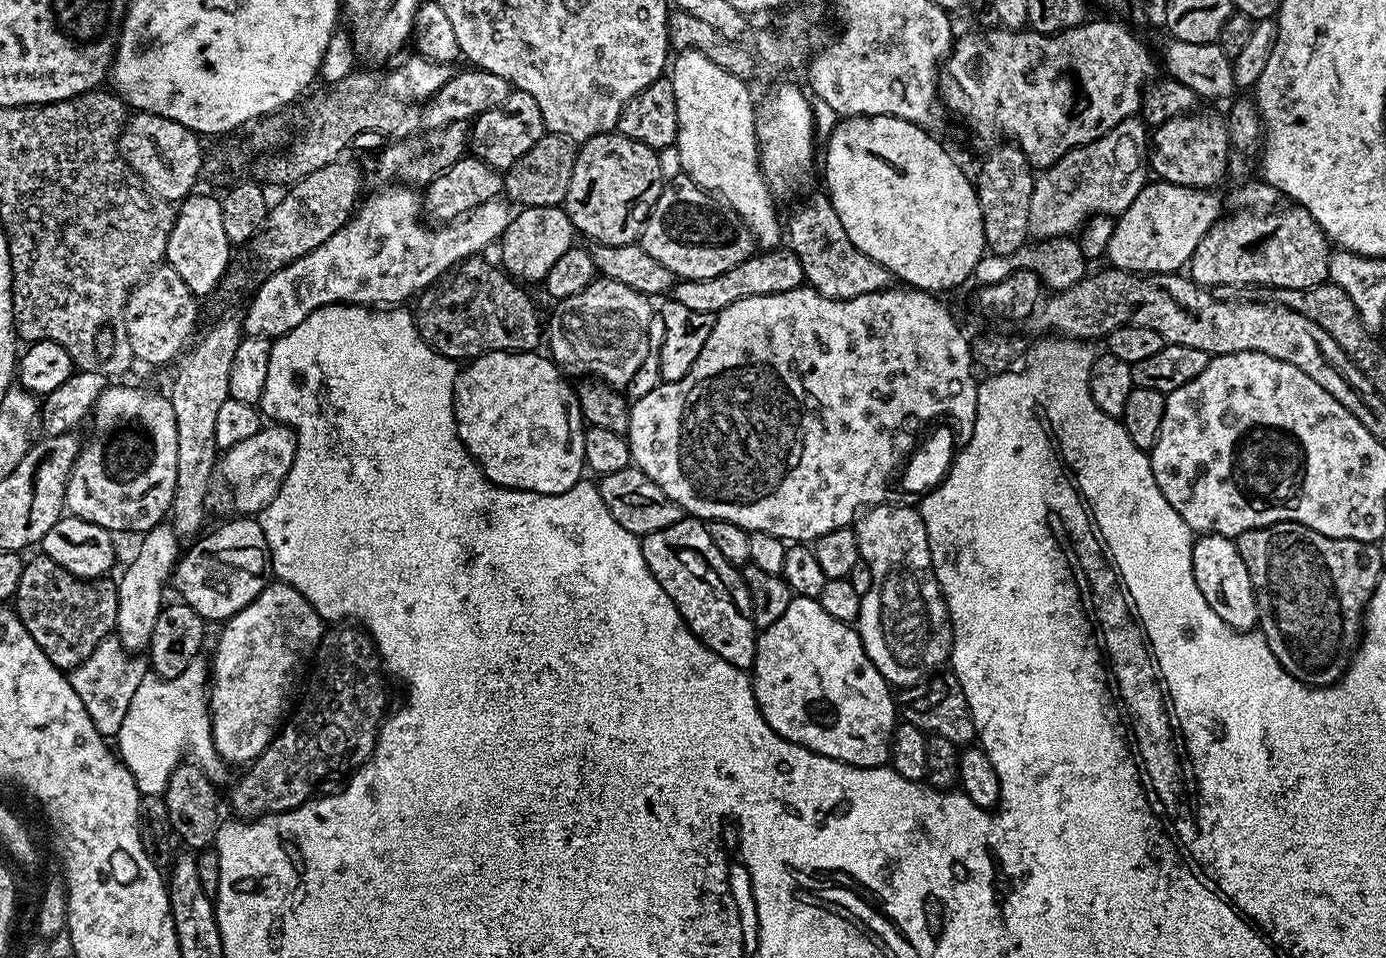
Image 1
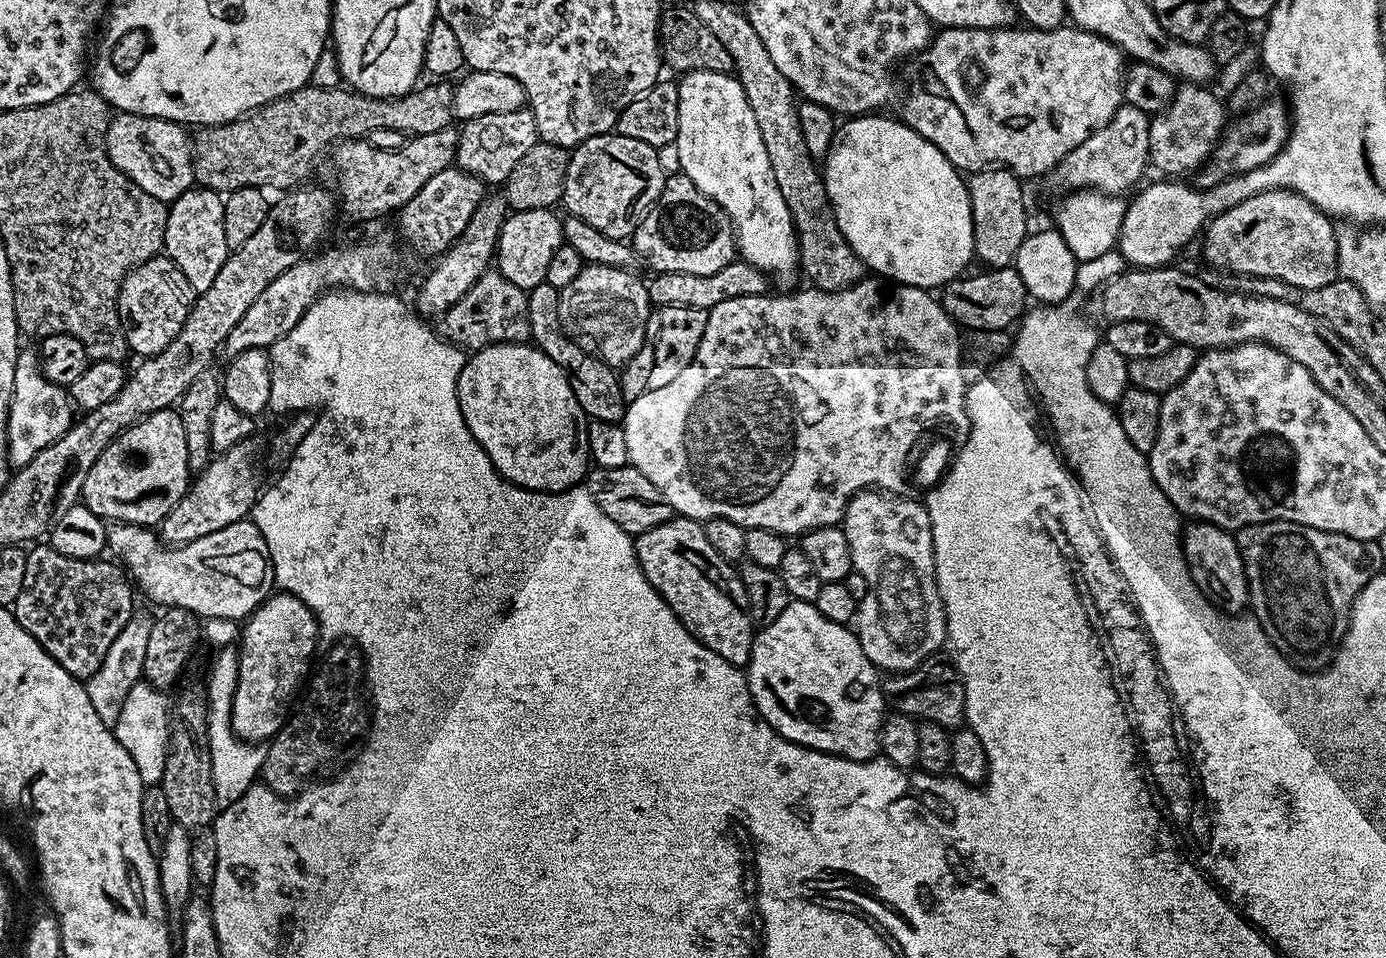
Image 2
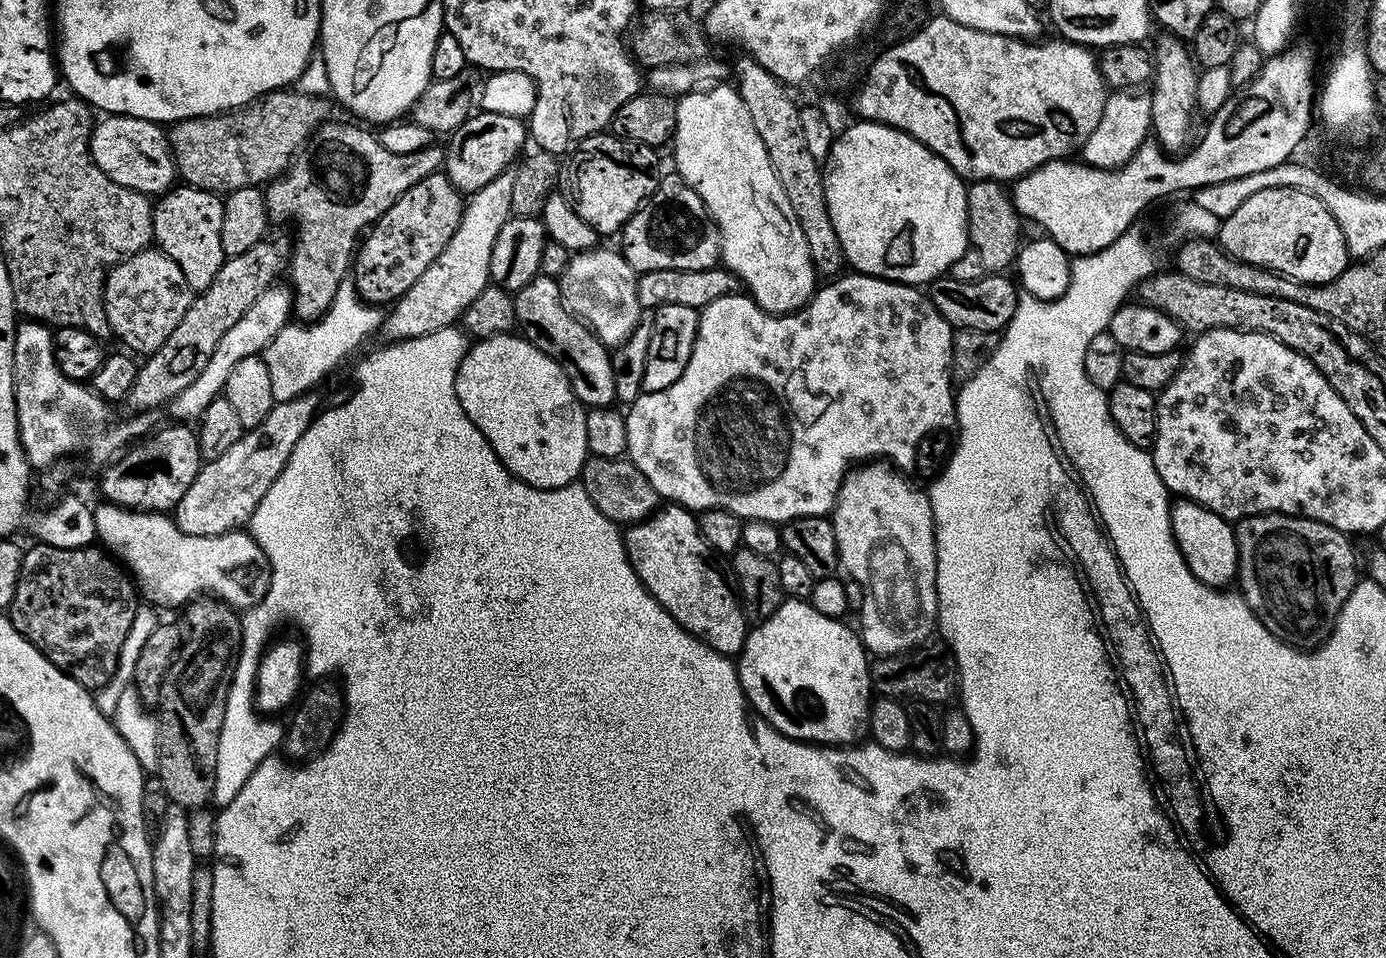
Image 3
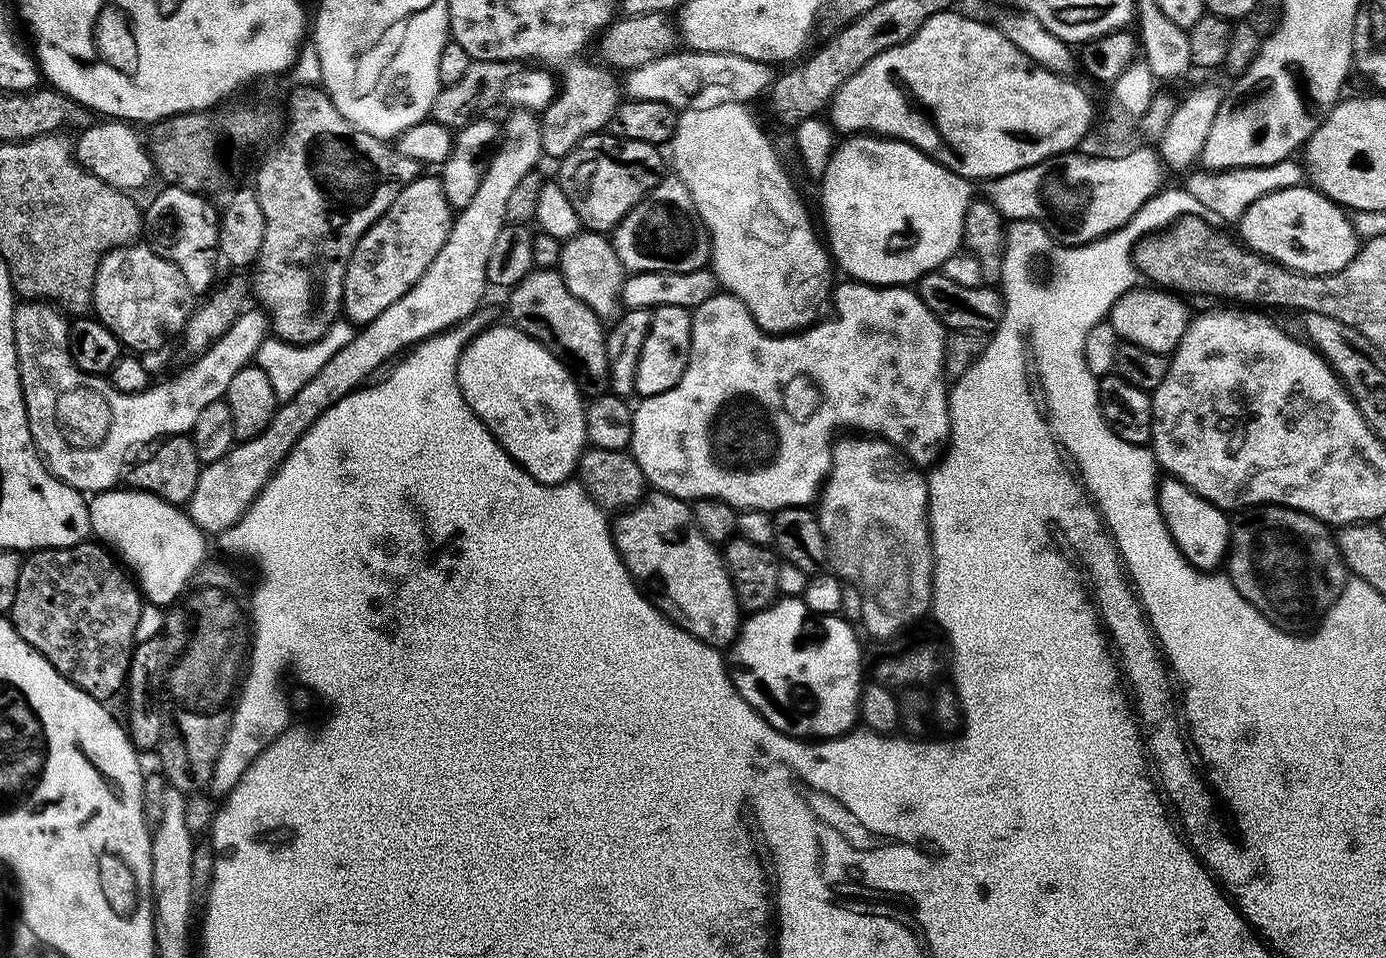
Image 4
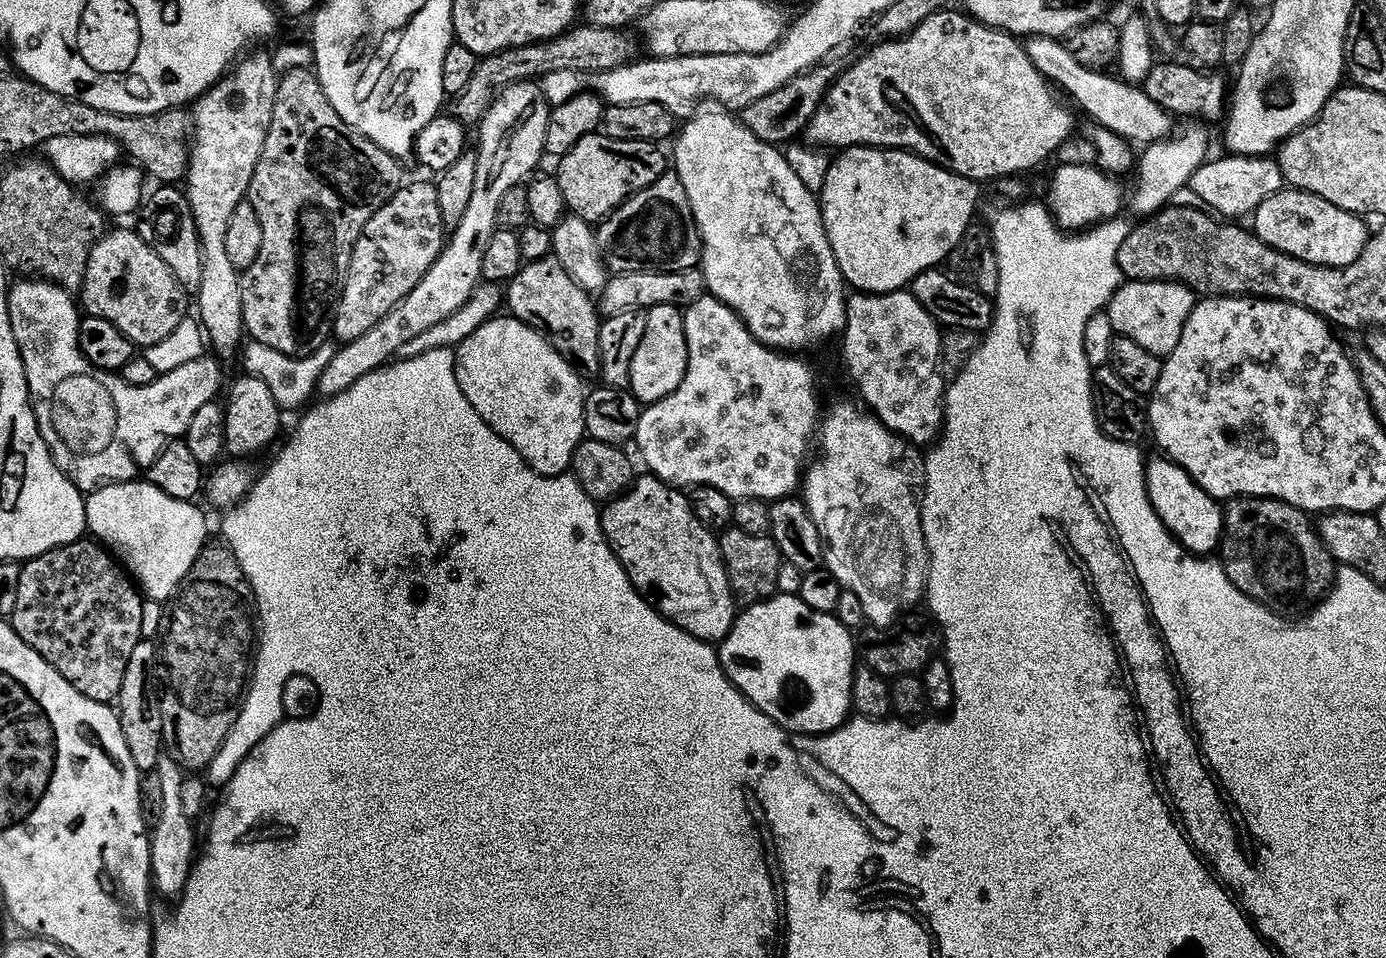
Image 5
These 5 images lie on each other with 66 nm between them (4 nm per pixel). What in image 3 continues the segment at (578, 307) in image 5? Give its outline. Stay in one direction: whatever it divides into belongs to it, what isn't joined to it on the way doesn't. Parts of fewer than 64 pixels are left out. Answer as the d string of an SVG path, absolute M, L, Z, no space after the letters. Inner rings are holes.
M535 276L520 292L515 293L516 322L524 339L530 341L564 369L572 392L585 409L607 408L617 403L614 394L614 366L612 352L591 328L572 315L560 296L560 285L551 276Z

